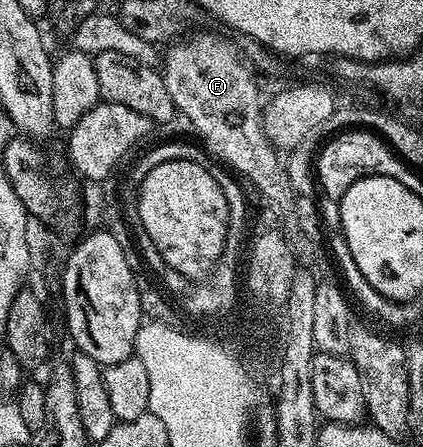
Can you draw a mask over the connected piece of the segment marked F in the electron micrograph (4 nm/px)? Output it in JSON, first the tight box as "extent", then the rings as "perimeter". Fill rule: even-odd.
{"extent":[161,35,298,214],"perimeter":[[[199,35],[172,43],[166,49],[161,71],[169,98],[173,98],[178,115],[184,116],[195,127],[196,134],[203,136],[203,148],[234,173],[247,173],[269,200],[270,211],[285,214],[298,201],[289,178],[282,173],[280,153],[263,133],[263,108],[259,104],[259,88],[251,77],[252,69],[246,63],[243,65],[234,50],[219,37]]]}

